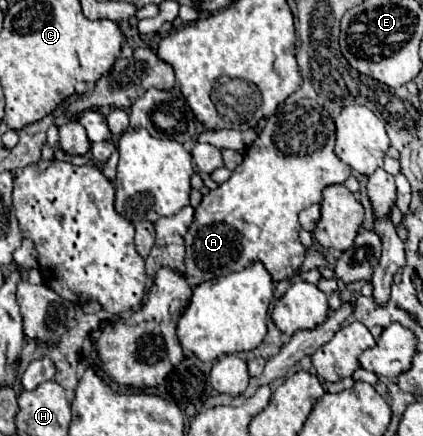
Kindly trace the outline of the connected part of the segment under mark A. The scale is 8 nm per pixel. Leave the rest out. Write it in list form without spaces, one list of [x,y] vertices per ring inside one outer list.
[[[300,99],[294,105],[280,105],[230,179],[206,193],[194,209],[194,221],[184,235],[186,275],[210,281],[256,261],[266,267],[272,283],[294,275],[306,253],[298,239],[298,213],[320,203],[322,189],[344,183],[350,173],[334,153],[334,121],[320,103]]]

